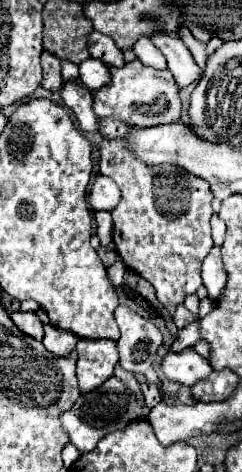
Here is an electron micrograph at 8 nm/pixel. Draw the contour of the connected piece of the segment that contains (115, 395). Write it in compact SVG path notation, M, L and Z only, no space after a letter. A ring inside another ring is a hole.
M112 376L102 386L98 386L96 390L92 390L88 394L80 394L80 398L74 402L74 406L60 416L60 422L64 426L64 432L70 436L70 442L80 452L90 452L104 434L116 432L136 418L148 420L148 408L140 406L134 400L132 392L116 376Z

